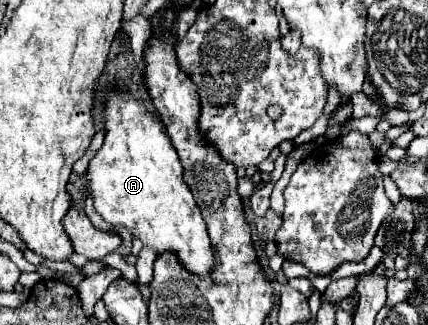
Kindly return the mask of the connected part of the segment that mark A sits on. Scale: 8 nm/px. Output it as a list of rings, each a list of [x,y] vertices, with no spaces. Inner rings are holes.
[[[112,90],[108,94],[108,110],[106,110],[106,136],[102,148],[96,152],[96,156],[90,160],[86,178],[88,188],[94,198],[96,212],[112,226],[124,226],[132,232],[134,238],[142,240],[142,244],[156,254],[174,252],[176,258],[180,258],[180,264],[200,278],[210,278],[212,266],[214,266],[214,250],[210,248],[208,230],[204,226],[204,218],[200,214],[200,208],[196,206],[196,200],[188,188],[188,184],[182,178],[182,164],[178,160],[178,154],[170,142],[170,136],[166,134],[164,126],[154,120],[154,116],[138,104],[132,96],[122,96],[118,90]]]

